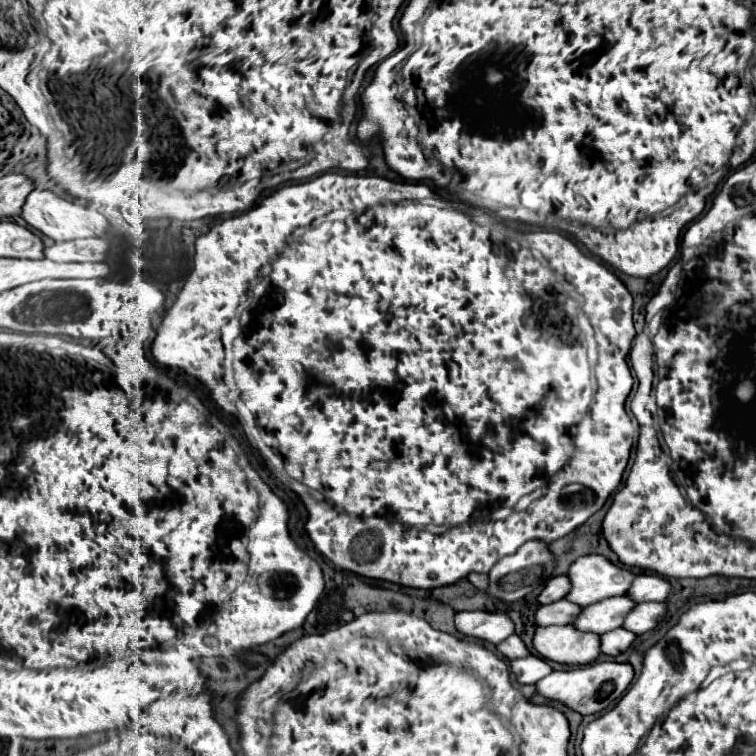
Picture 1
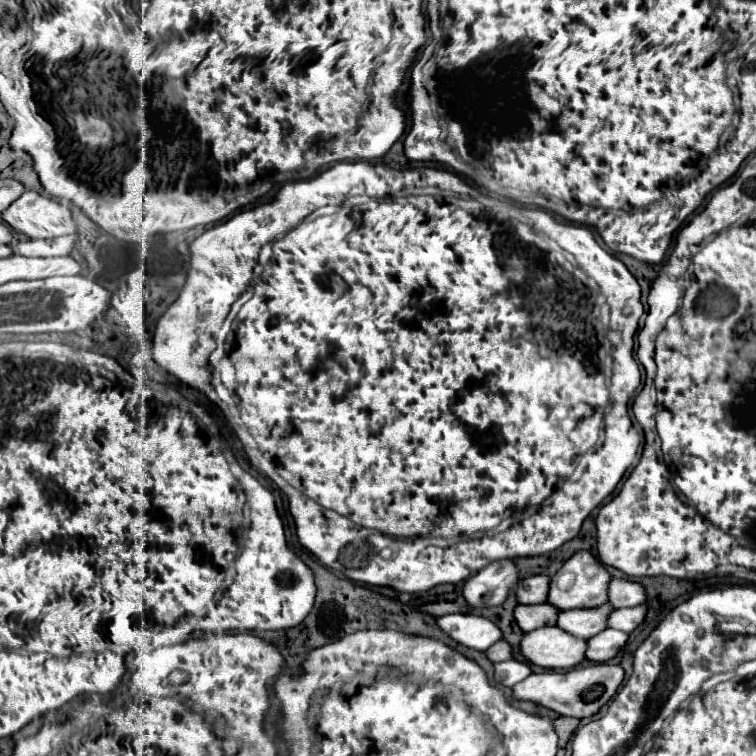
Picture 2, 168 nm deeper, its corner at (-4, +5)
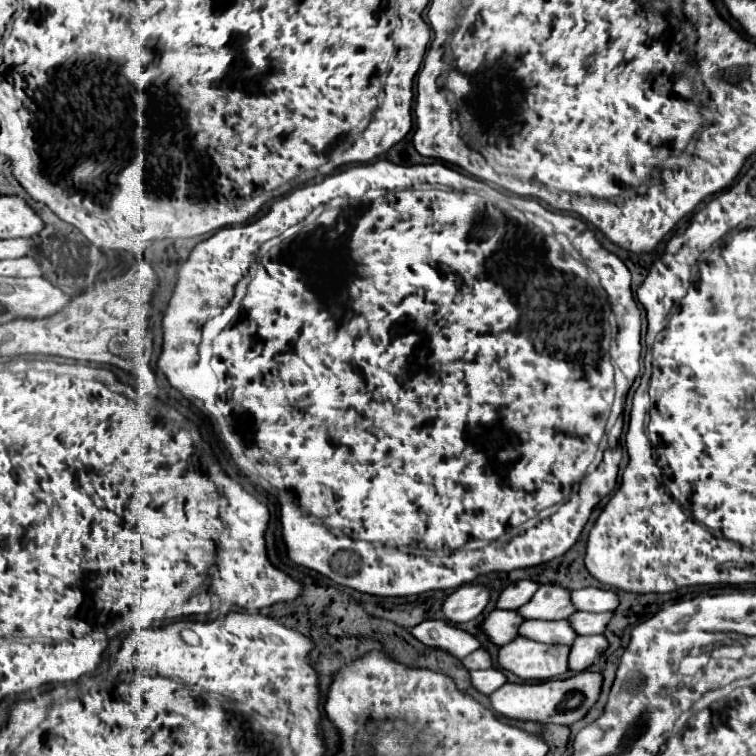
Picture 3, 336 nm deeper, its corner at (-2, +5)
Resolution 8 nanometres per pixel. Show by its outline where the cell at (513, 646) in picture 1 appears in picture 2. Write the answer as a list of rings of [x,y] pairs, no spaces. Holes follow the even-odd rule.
[[[505,639],[497,641],[497,643],[495,643],[493,647],[489,647],[485,653],[487,653],[487,657],[489,657],[493,663],[513,659],[513,647],[511,647],[511,645],[509,645]]]

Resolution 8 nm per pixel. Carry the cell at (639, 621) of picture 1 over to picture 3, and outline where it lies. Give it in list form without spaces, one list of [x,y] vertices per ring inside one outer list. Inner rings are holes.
[[[573,613],[569,615],[569,623],[573,627],[573,631],[577,635],[599,635],[603,633],[603,627],[607,627],[607,619],[611,617],[611,613],[599,613],[599,615],[591,615],[591,613]]]

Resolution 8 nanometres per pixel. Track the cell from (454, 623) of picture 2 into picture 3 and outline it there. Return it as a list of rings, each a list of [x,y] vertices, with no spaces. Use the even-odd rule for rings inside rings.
[[[435,619],[423,621],[421,625],[411,629],[411,635],[417,641],[421,641],[423,645],[447,651],[449,655],[453,655],[457,659],[463,659],[465,655],[479,649],[479,641],[473,635],[465,633],[463,629],[459,629],[447,621],[435,621]],[[431,633],[435,633],[435,637],[431,637]]]

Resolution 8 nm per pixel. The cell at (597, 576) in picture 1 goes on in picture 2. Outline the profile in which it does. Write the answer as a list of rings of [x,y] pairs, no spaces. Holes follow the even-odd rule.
[[[577,551],[571,559],[563,563],[563,567],[551,577],[551,589],[549,589],[549,603],[559,607],[561,611],[565,609],[577,609],[577,607],[597,607],[609,601],[609,583],[611,583],[611,573],[607,567],[591,553],[591,551]]]

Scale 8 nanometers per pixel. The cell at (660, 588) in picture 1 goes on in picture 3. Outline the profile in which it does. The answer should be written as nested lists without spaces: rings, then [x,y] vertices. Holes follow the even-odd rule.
[[[595,587],[571,591],[569,597],[571,597],[571,603],[573,603],[573,607],[577,611],[589,611],[589,613],[611,611],[611,607],[615,607],[615,603],[619,601],[615,591],[611,591],[611,589],[595,589]]]

